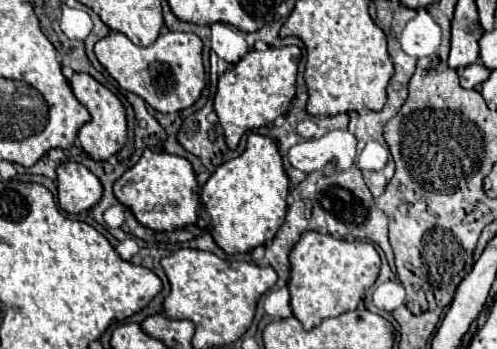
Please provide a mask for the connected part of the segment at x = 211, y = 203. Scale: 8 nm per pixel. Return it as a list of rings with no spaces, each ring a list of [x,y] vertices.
[[[250,134],[246,150],[216,168],[202,188],[202,208],[210,216],[210,232],[214,242],[226,252],[250,252],[256,246],[266,244],[274,238],[286,216],[288,176],[282,168],[282,158],[274,140]]]

